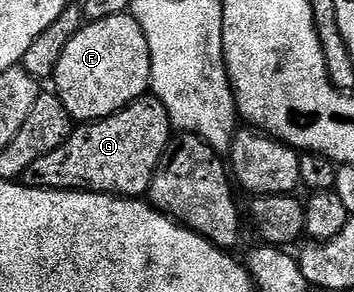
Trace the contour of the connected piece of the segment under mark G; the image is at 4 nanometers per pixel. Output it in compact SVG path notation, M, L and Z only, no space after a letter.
M144 96L130 102L124 110L119 110L113 116L72 129L69 140L65 140L61 148L49 152L49 156L41 156L41 160L25 168L21 182L36 190L83 190L87 194L113 194L121 198L138 199L150 191L159 157L167 150L172 137L173 127L169 112L165 112L165 104L161 104L161 100L154 96Z

